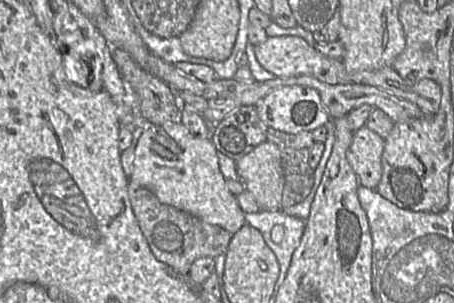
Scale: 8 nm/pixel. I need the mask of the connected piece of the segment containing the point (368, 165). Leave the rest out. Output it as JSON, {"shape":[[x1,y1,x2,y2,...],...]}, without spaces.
{"shape":[[363,126,353,132,346,158,356,174,359,185,375,189,382,175,382,153,385,140]]}

